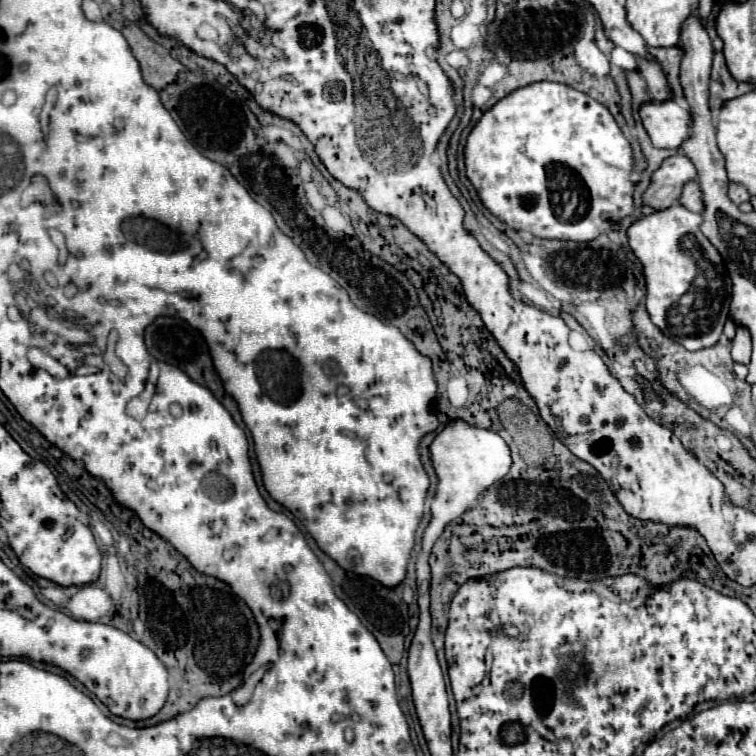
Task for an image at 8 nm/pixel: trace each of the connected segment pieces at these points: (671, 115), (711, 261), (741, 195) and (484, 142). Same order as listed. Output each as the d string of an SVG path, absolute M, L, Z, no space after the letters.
M674 100L644 102L640 118L656 148L678 148L690 134L690 110Z
M672 204L666 210L642 216L640 220L632 222L626 232L628 244L642 264L642 274L646 280L646 310L650 320L660 328L664 336L680 342L686 350L702 350L718 342L724 322L728 320L728 306L732 296L732 284L724 270L724 262L716 248L700 232L700 222L700 214L690 212L680 204Z
M730 184L728 196L730 196L730 200L732 200L734 204L742 204L742 202L750 200L750 194L746 192L746 188L744 188L742 184Z
M560 82L522 86L488 108L466 138L464 166L482 204L506 226L530 232L536 238L586 242L632 214L634 184L628 176L634 156L630 142L622 136L606 106Z

